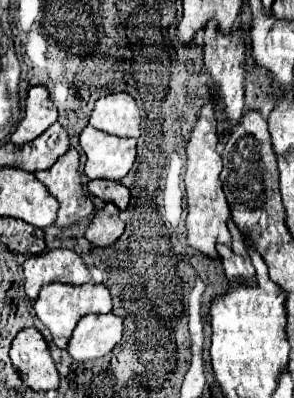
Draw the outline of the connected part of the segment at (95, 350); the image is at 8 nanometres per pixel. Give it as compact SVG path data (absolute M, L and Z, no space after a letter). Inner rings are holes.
M90 314L78 322L68 342L68 354L74 360L94 360L106 356L120 340L124 320L116 314Z

